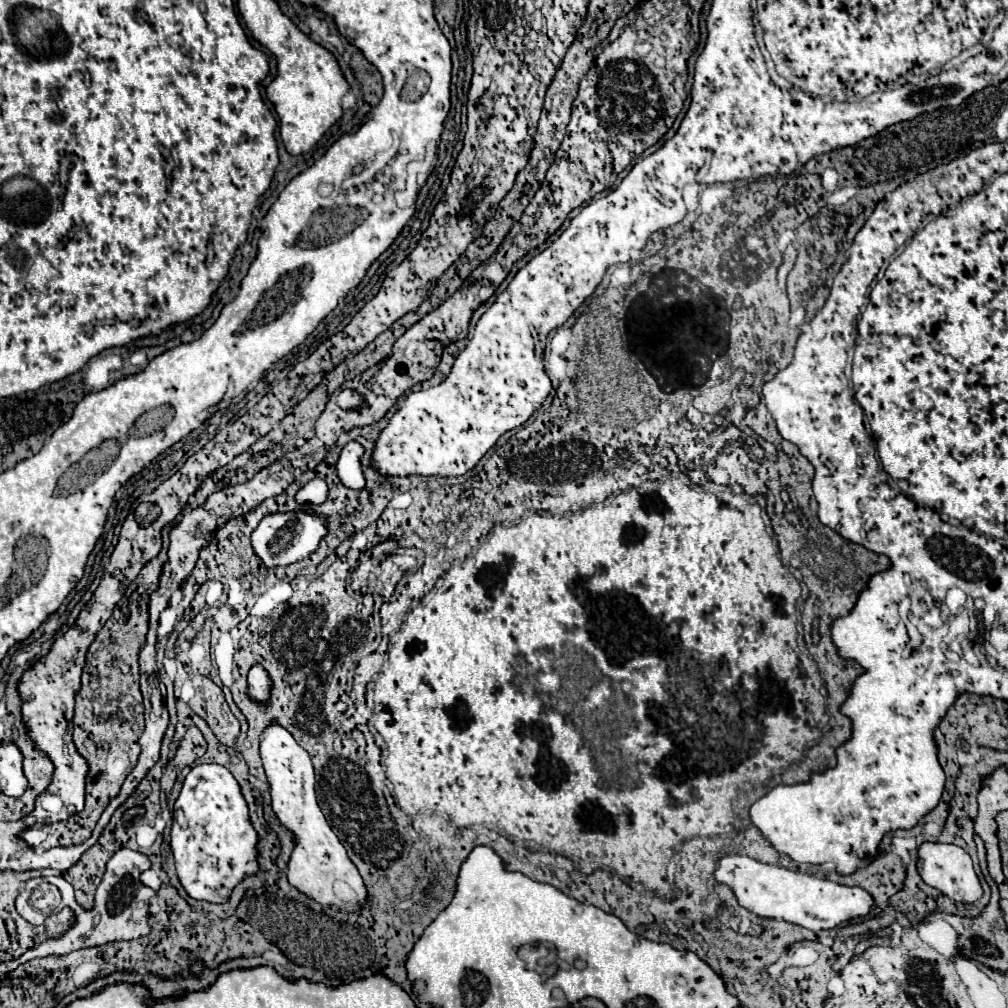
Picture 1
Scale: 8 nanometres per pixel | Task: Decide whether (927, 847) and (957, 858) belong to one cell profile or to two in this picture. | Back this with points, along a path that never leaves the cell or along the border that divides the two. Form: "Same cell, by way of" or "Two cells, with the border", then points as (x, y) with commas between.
Same cell, by way of (942, 860)

